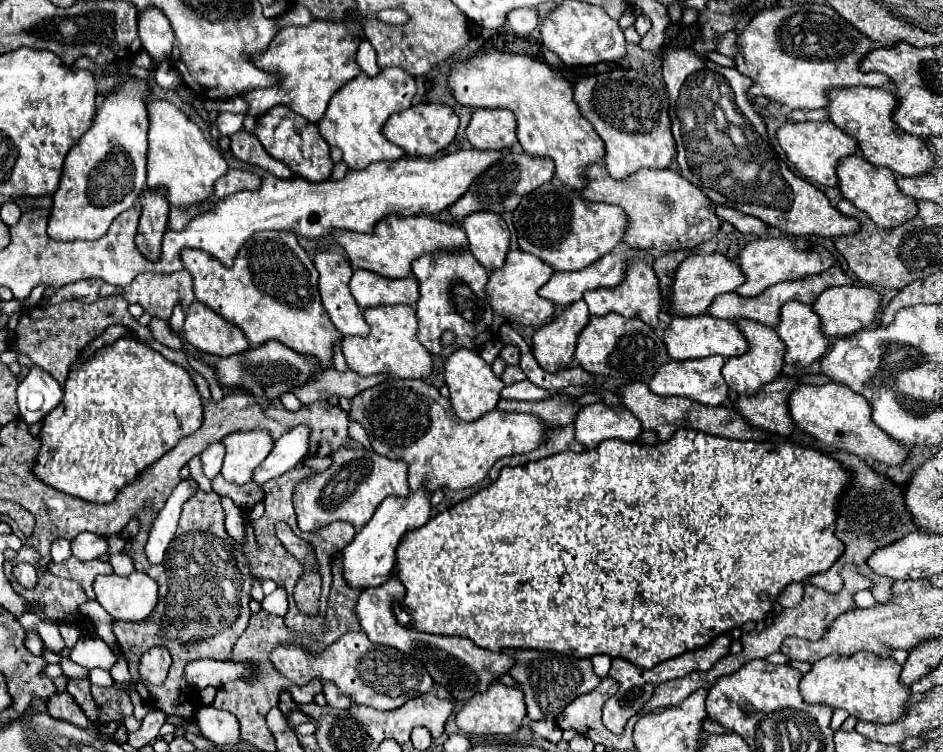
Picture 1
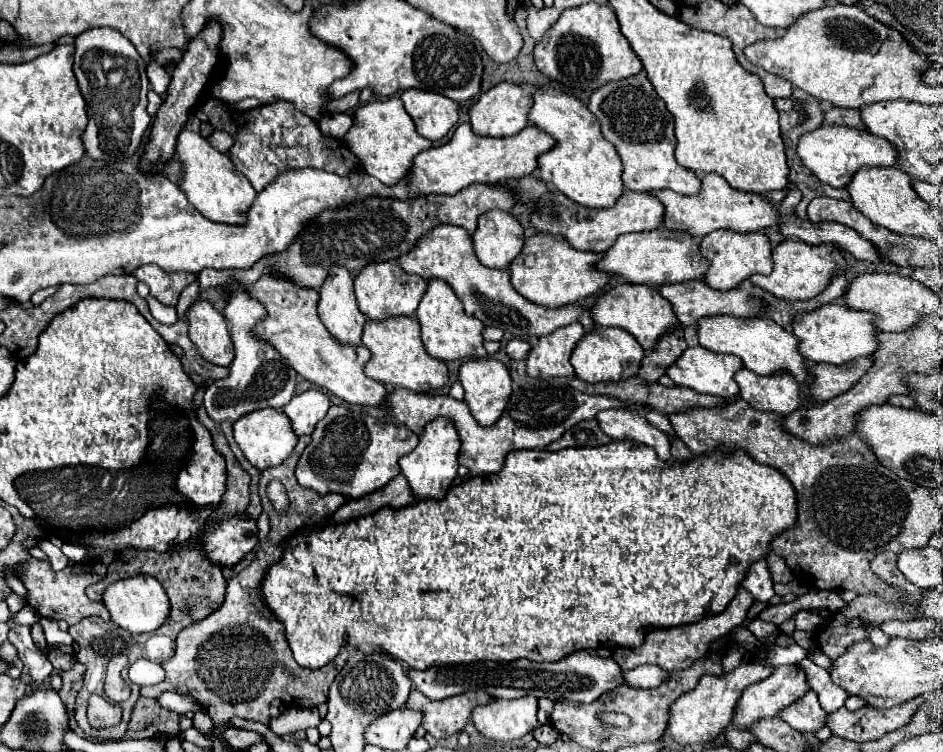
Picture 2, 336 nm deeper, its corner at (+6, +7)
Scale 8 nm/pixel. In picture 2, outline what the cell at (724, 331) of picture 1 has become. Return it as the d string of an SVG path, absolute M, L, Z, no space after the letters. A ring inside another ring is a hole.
M711 316L699 320L699 344L711 352L735 354L743 360L743 366L755 374L791 374L801 386L805 386L811 376L805 358L799 352L799 338L771 318L731 318L731 316Z

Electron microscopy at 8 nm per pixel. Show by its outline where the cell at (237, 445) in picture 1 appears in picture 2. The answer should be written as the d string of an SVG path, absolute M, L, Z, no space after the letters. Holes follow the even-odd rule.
M275 408L255 410L255 412L249 412L247 416L241 416L233 424L233 436L239 448L243 450L243 454L247 456L247 460L259 470L267 470L287 460L287 456L291 456L297 444L297 436L295 432L291 432L291 420L287 420L287 416Z

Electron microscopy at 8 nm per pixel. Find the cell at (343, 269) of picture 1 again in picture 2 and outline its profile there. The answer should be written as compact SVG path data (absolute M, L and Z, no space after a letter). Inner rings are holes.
M331 268L329 276L325 280L325 284L319 288L321 300L319 300L319 318L325 324L325 328L341 342L351 344L351 346L359 346L361 344L361 332L365 326L365 316L359 312L357 302L355 302L355 294L353 294L353 278L349 274L347 268Z

